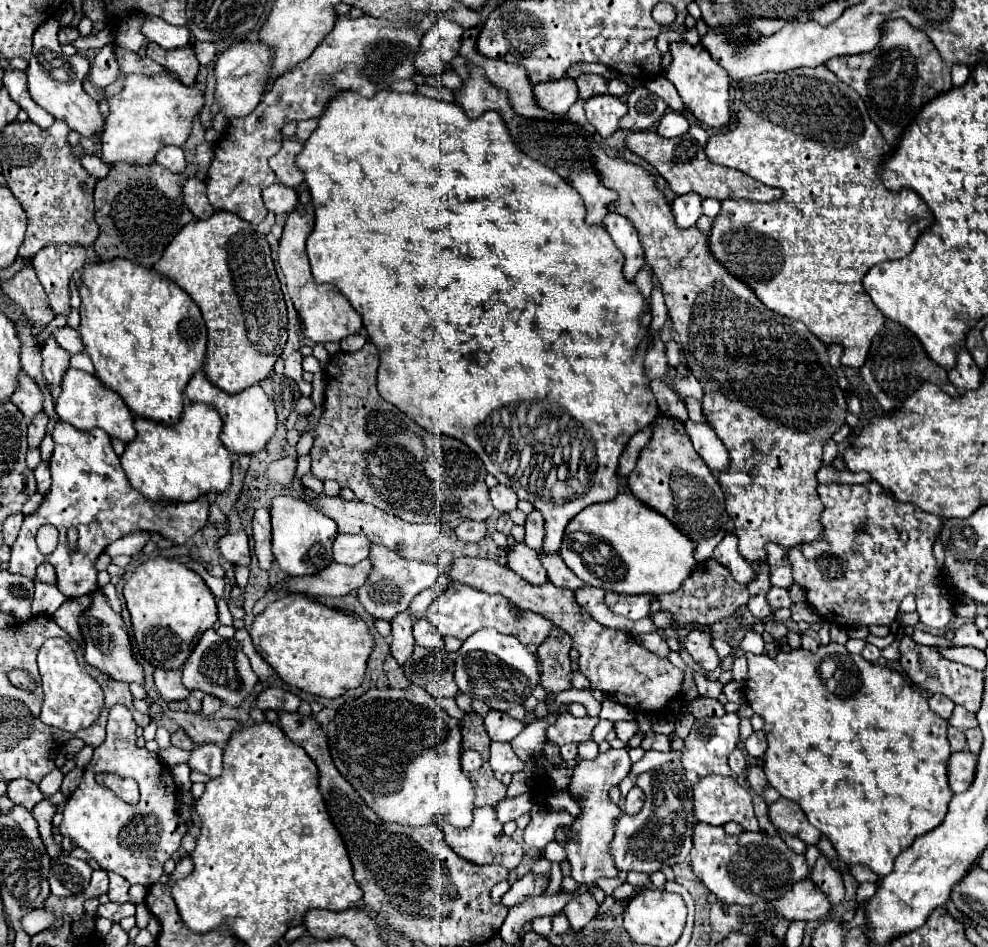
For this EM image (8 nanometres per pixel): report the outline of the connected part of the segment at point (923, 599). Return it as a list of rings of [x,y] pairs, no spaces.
[[[874,480],[860,486],[820,484],[818,494],[824,502],[824,532],[812,542],[790,548],[788,558],[792,562],[794,580],[806,590],[808,602],[826,622],[838,626],[890,626],[898,614],[902,598],[908,594],[916,596],[916,612],[920,614],[920,622],[928,628],[946,628],[956,618],[952,594],[942,580],[942,570],[932,554],[932,544],[940,530],[938,516],[888,496]]]

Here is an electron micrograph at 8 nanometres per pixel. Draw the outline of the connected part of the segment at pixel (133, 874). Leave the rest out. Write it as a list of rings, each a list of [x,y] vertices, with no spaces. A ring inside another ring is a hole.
[[[112,706],[105,740],[94,749],[82,784],[74,790],[64,808],[62,832],[100,862],[102,868],[118,872],[130,884],[150,886],[164,874],[166,860],[180,848],[182,836],[188,832],[186,820],[178,814],[178,794],[170,768],[160,764],[158,754],[136,746],[136,722],[132,720],[130,710],[126,706]],[[98,772],[136,778],[140,784],[138,804],[126,804],[110,788],[100,786],[94,780]]]

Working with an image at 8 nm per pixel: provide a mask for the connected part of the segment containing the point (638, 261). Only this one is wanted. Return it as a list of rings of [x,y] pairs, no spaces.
[[[608,212],[602,220],[602,226],[608,230],[608,234],[612,236],[614,244],[622,250],[626,262],[624,262],[624,276],[628,280],[634,280],[636,272],[646,264],[644,260],[644,248],[640,244],[638,232],[632,226],[632,222],[616,212]]]

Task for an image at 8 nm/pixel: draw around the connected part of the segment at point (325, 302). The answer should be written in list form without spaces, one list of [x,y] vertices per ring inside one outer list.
[[[298,204],[296,210],[292,210],[284,224],[284,234],[280,238],[278,248],[278,262],[286,276],[288,294],[294,302],[294,308],[298,310],[298,316],[304,324],[304,334],[314,342],[340,342],[342,338],[350,334],[358,334],[362,328],[362,318],[356,314],[356,310],[350,306],[348,298],[332,284],[316,284],[310,272],[308,256],[306,256],[306,238],[310,236],[314,228],[314,206],[312,204]]]

